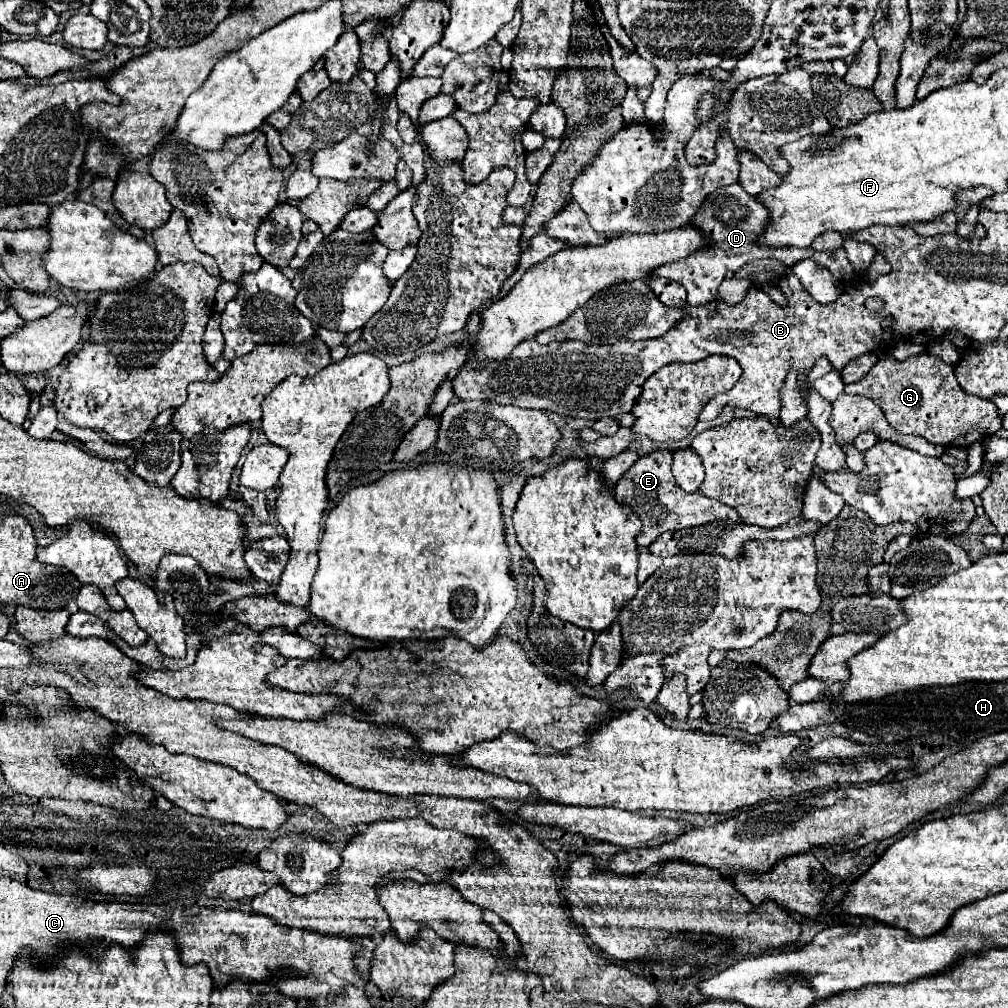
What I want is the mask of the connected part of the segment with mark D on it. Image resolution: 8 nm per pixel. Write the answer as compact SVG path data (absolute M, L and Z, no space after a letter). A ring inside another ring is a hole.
M740 184L732 186L722 186L714 194L708 196L704 206L698 210L696 218L692 220L692 226L700 228L704 236L708 238L708 246L698 250L696 254L690 254L688 258L680 262L672 262L668 266L662 266L656 270L656 276L670 278L674 282L680 282L688 290L688 304L706 304L716 298L720 282L726 278L726 272L734 274L740 270L744 264L760 258L772 258L782 262L784 266L794 266L800 260L814 260L816 264L830 268L832 264L828 262L830 254L828 252L816 252L812 248L808 250L796 250L794 246L784 246L784 248L774 248L774 246L762 246L758 244L758 238L766 232L770 222L770 212L756 200L752 198Z

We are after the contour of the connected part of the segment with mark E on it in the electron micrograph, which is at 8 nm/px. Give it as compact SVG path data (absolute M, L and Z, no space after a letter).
M666 448L652 450L646 456L640 456L632 468L618 480L614 486L614 498L618 504L630 506L642 520L642 532L638 534L636 542L640 548L648 548L660 534L666 530L682 530L682 528L694 528L700 524L710 524L716 520L730 520L732 524L744 524L744 520L738 516L738 512L730 506L724 506L716 500L706 498L698 490L688 494L680 490L672 476L672 454Z

